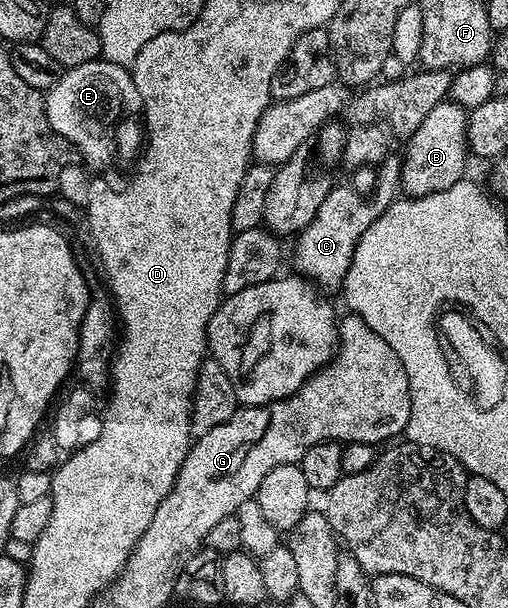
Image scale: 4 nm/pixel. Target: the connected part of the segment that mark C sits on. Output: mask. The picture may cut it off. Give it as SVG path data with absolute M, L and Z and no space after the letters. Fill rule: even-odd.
M391 154L382 164L377 165L378 185L370 196L356 194L356 190L349 186L335 186L328 198L324 198L320 210L316 210L316 218L312 218L310 225L297 233L298 245L294 248L297 275L316 282L322 290L334 288L337 284L339 287L345 281L360 238L368 230L368 226L372 226L372 222L376 222L376 218L399 199L404 167L403 157L399 156Z

